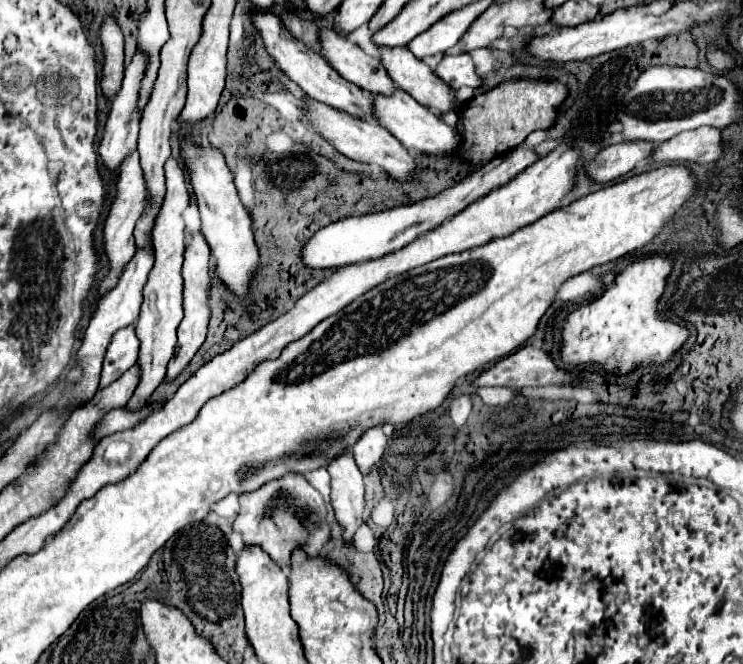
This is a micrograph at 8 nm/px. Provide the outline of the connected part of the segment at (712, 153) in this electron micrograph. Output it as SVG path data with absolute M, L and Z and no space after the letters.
M701 126L697 130L681 132L677 138L671 138L663 144L653 154L653 160L659 164L667 162L717 162L725 154L725 142L723 134L719 128L713 126Z

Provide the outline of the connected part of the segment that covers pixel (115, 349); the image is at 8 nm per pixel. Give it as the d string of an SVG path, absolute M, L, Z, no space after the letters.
M129 324L125 328L117 330L111 338L111 344L109 344L107 352L105 352L103 372L101 372L101 386L99 388L109 386L123 372L127 372L135 364L137 352L139 352L139 338L135 334L135 324Z

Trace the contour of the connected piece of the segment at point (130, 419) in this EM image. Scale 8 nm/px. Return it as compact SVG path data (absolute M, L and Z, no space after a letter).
M149 404L149 408L145 408L145 412L135 412L135 414L133 412L125 412L125 408L123 410L113 410L101 422L101 426L97 430L97 438L113 434L113 432L119 432L119 430L125 430L125 428L131 428L133 424L137 424L137 420L143 420L157 406L161 406L161 404Z

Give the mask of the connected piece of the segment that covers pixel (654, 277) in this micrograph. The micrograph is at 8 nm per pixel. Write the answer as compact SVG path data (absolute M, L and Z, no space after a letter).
M661 256L627 264L627 268L617 274L613 288L567 316L563 324L563 360L573 366L597 362L607 374L627 374L635 366L667 362L689 336L687 328L657 316L657 300L665 290L669 272L671 260Z

